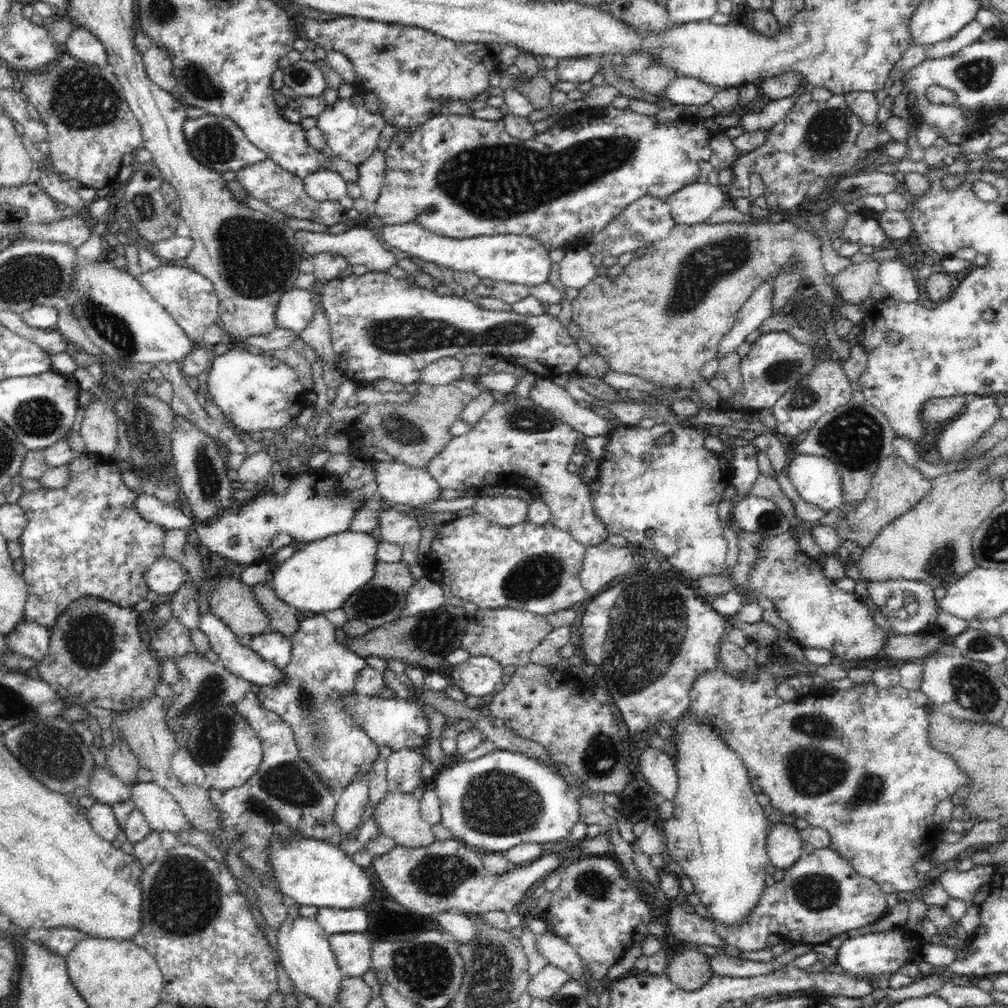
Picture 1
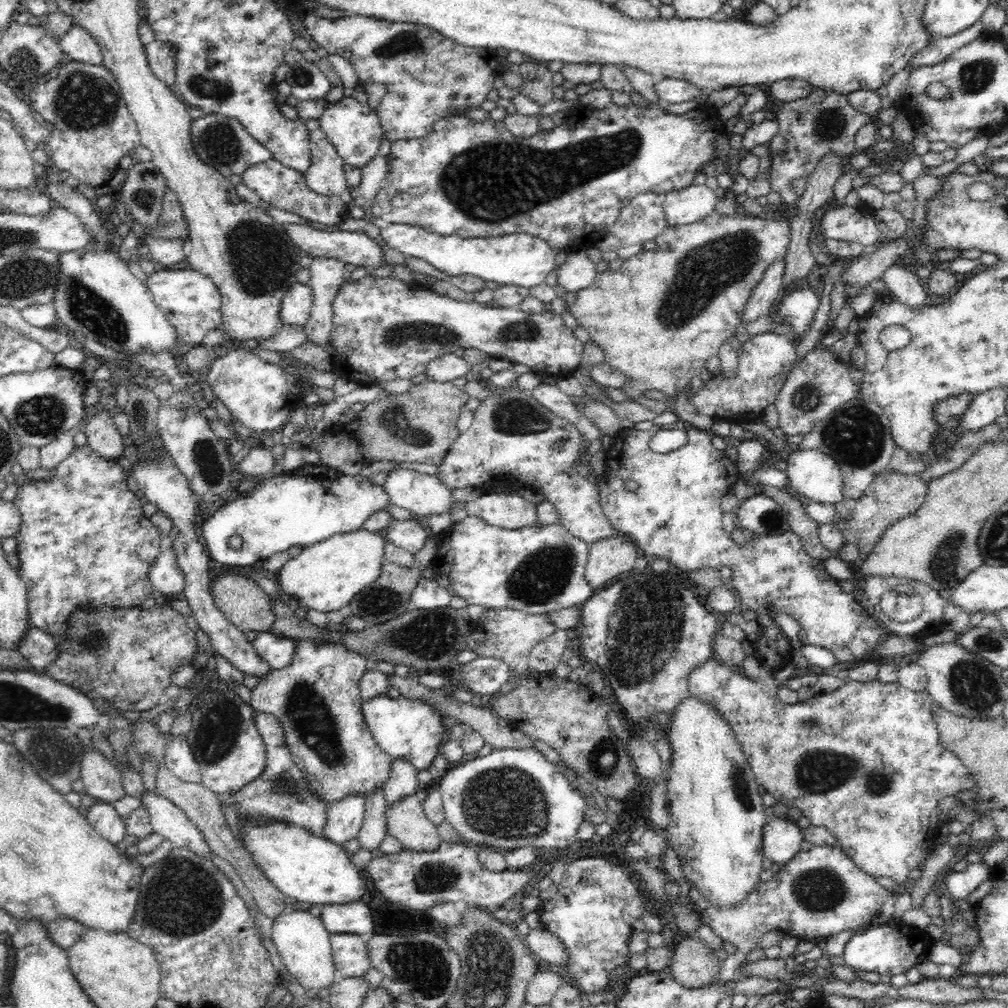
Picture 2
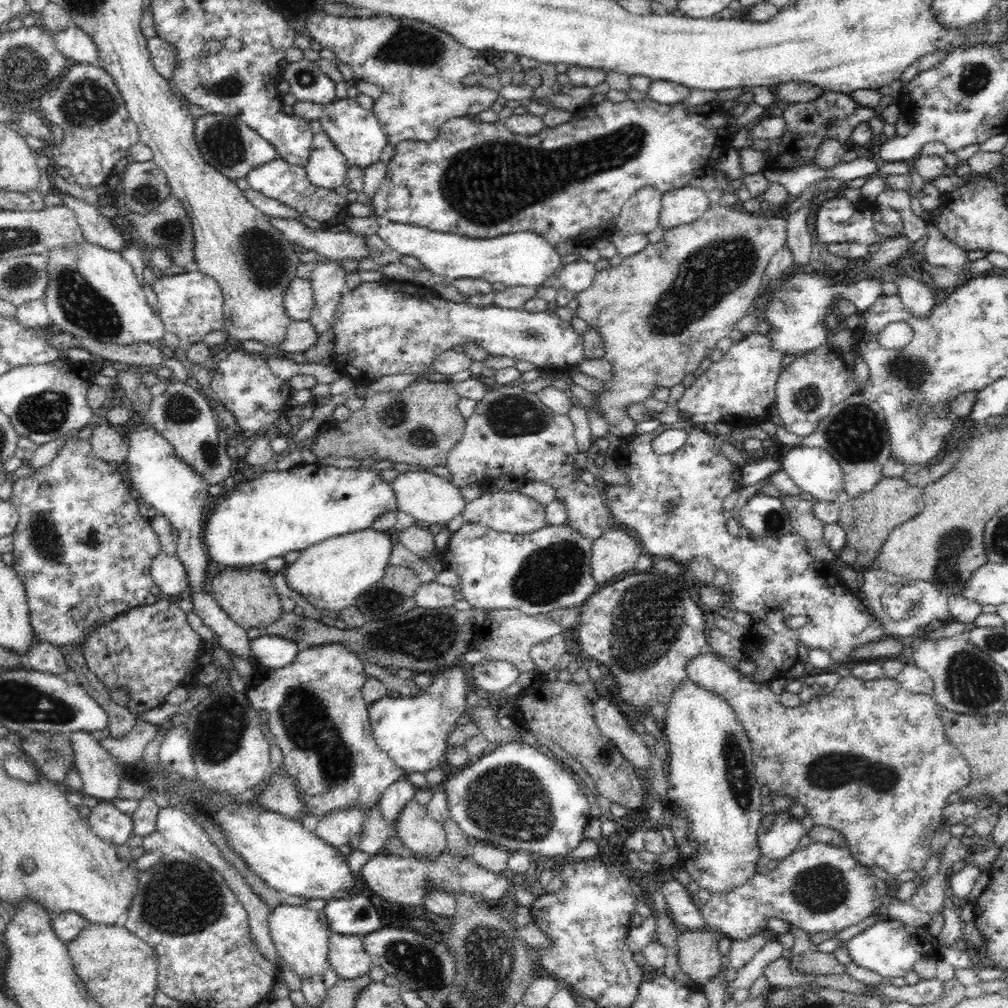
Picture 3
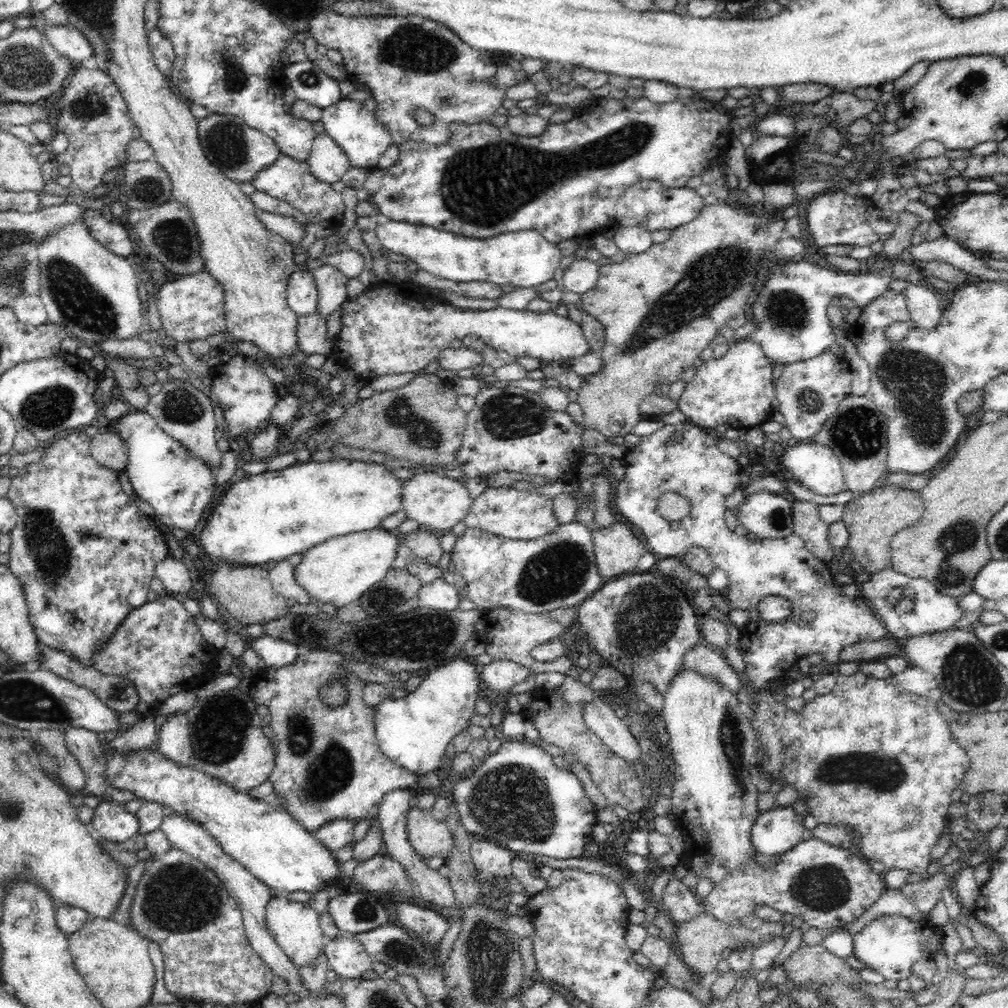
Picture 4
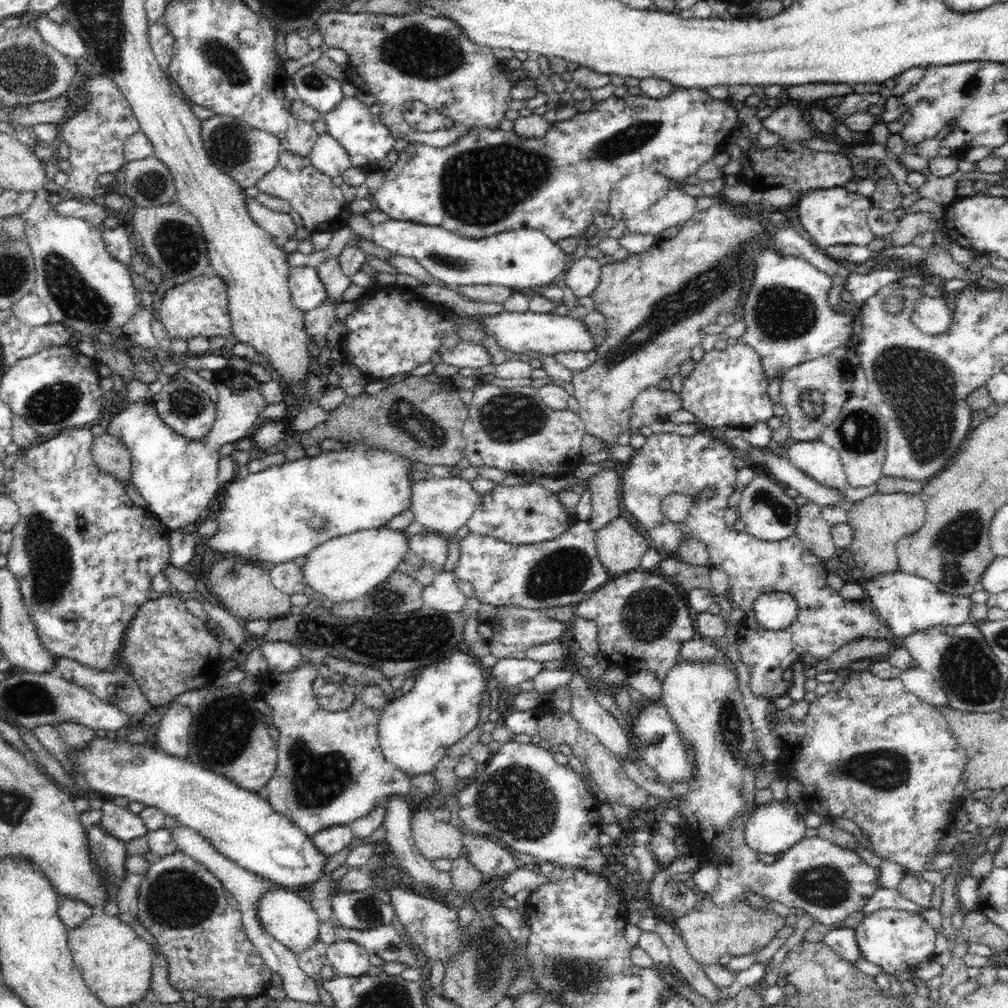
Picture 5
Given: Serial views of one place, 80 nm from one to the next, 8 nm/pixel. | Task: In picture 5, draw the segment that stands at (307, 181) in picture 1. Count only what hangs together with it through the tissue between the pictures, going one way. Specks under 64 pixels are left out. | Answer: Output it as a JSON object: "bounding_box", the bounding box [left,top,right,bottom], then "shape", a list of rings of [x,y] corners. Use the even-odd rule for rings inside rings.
{"bounding_box":[309,132,353,178],"shape":[[[328,132],[319,134],[309,159],[316,170],[331,178],[344,174],[347,168],[353,166],[346,150]]]}

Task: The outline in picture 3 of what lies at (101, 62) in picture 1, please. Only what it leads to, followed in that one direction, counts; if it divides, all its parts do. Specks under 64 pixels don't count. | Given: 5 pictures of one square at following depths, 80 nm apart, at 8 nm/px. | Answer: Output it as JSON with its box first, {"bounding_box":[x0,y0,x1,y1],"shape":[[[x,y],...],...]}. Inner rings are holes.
{"bounding_box":[52,21,98,64],"shape":[[[70,21],[60,32],[54,32],[52,38],[58,50],[70,63],[92,64],[98,59],[98,51],[90,35],[86,34],[76,23]]]}

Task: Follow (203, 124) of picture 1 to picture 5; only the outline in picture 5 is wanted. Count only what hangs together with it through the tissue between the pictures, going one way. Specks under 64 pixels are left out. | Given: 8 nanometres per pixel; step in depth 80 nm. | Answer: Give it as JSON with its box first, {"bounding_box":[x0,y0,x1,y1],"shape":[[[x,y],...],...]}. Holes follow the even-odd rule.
{"bounding_box":[201,114,284,189],"shape":[[[216,114],[203,120],[201,137],[213,164],[244,189],[255,186],[267,172],[270,172],[284,151],[279,138],[272,133],[250,128],[244,121],[228,115]]]}

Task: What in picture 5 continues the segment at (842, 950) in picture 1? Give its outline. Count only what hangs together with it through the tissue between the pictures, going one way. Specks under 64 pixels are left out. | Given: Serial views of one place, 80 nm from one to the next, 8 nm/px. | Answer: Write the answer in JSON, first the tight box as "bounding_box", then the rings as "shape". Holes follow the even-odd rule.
{"bounding_box":[855,908,936,975],"shape":[[[880,908],[876,912],[870,912],[868,916],[855,927],[856,940],[864,960],[879,966],[884,973],[891,975],[902,975],[911,973],[918,964],[924,961],[932,961],[935,958],[934,944],[936,944],[936,930],[918,912],[906,912],[898,908]]]}

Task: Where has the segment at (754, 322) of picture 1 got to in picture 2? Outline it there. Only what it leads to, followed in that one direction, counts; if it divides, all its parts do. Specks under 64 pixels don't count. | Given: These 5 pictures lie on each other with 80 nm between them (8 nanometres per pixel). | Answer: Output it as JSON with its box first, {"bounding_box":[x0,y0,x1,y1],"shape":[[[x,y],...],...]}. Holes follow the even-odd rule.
{"bounding_box":[738,258,784,330],"shape":[[[778,258],[766,268],[762,280],[756,285],[750,295],[746,306],[743,308],[743,316],[738,330],[744,330],[746,322],[752,322],[771,314],[772,305],[779,299],[782,275],[784,274],[784,258]]]}

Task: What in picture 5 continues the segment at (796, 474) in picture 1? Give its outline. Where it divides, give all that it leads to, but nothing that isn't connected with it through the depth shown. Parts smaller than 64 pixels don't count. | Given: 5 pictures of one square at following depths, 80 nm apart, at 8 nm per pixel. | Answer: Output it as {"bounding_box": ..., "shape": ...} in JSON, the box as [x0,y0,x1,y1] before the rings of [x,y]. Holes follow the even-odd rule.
{"bounding_box":[787,441,848,491],"shape":[[[791,441],[787,453],[787,459],[818,485],[834,491],[848,487],[839,452],[823,441]]]}

